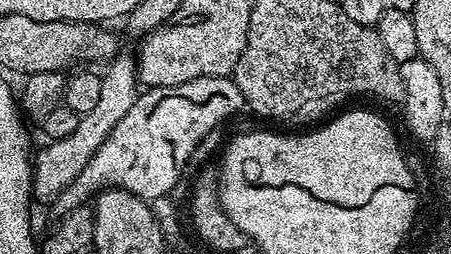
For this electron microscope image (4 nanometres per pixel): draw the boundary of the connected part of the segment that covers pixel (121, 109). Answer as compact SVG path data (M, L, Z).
M123 53L117 54L115 58L107 64L108 67L102 71L100 80L102 81L102 94L98 96L98 102L94 104L94 109L90 113L80 116L78 129L70 134L70 137L63 137L61 140L49 142L46 146L35 152L32 164L32 193L37 200L51 204L57 197L65 191L82 173L82 169L94 157L94 153L106 141L106 137L130 113L130 105L134 105L138 94L138 63Z

